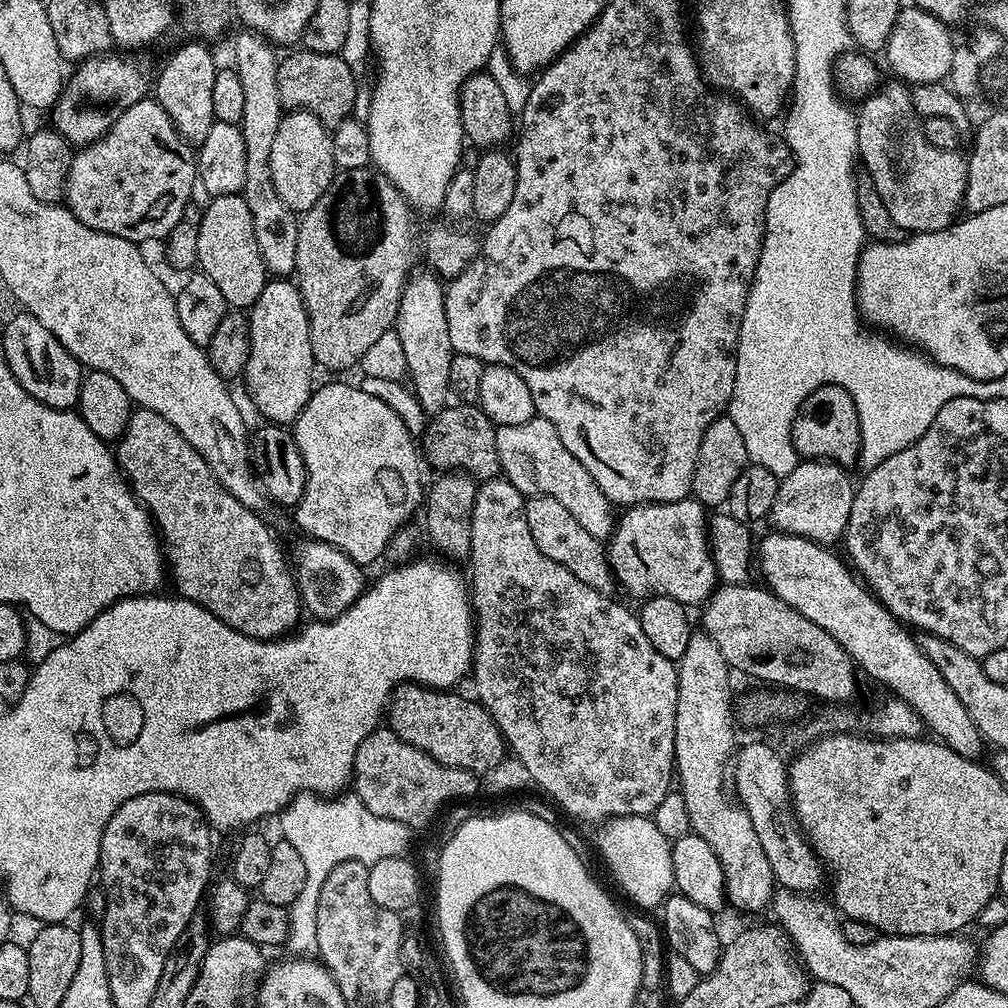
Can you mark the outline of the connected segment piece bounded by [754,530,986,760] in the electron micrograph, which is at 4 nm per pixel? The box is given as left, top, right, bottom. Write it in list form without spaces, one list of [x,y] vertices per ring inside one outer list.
[[[769,531],[769,536],[759,537],[758,547],[754,552],[754,560],[758,572],[764,575],[763,587],[773,592],[786,606],[794,606],[798,614],[810,618],[814,626],[822,626],[826,634],[830,634],[846,650],[846,654],[861,673],[864,672],[872,680],[885,684],[895,699],[906,702],[918,714],[921,725],[928,728],[939,743],[945,744],[954,754],[962,754],[967,760],[976,760],[986,749],[984,735],[974,726],[974,718],[966,711],[966,706],[958,699],[958,694],[946,686],[938,668],[920,648],[919,639],[905,625],[901,624],[892,611],[882,601],[876,599],[871,591],[858,579],[857,573],[847,563],[844,564],[832,553],[831,547],[816,543],[805,536],[795,536],[789,532]]]

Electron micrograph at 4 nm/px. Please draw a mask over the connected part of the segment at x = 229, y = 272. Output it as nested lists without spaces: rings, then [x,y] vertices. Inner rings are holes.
[[[243,195],[213,196],[209,204],[200,212],[198,230],[198,250],[196,264],[222,290],[229,309],[248,310],[262,294],[270,277],[264,268],[262,254],[258,252],[258,238],[254,236],[254,218],[250,216],[250,206],[246,206]]]

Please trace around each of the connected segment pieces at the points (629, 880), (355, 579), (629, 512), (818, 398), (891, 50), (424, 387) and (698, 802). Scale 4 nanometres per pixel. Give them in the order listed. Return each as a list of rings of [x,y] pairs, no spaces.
[[[613,816],[605,819],[599,828],[596,844],[600,847],[600,856],[608,863],[621,890],[640,907],[637,909],[659,909],[674,888],[672,846],[662,830],[647,816]]]
[[[313,539],[308,544],[308,546],[303,548],[297,566],[296,564],[294,566],[294,579],[300,589],[303,607],[307,611],[309,608],[313,612],[311,615],[315,619],[332,620],[335,616],[341,616],[364,592],[366,587],[366,579],[364,580],[365,569],[361,565],[354,563],[345,552],[338,550],[333,544]]]
[[[689,498],[686,500],[679,500],[678,502],[670,502],[669,504],[633,504],[625,507],[624,512],[619,513],[618,519],[615,521],[612,529],[612,535],[608,537],[606,541],[606,551],[608,554],[608,565],[612,568],[612,574],[616,577],[619,587],[625,588],[632,596],[640,596],[639,598],[647,598],[650,596],[669,596],[674,598],[679,604],[685,606],[697,606],[703,605],[707,601],[708,597],[712,595],[714,589],[718,584],[718,577],[716,575],[716,567],[712,561],[712,549],[708,546],[708,530],[706,527],[706,509],[699,500],[695,498]]]
[[[827,384],[811,392],[792,427],[792,441],[797,457],[823,458],[845,466],[855,465],[860,458],[860,427],[852,395],[837,384]]]
[[[915,6],[901,7],[898,22],[890,30],[886,57],[895,75],[909,86],[918,84],[939,84],[949,79],[955,47],[949,25],[944,24],[934,14]]]
[[[435,271],[418,272],[409,275],[404,286],[394,330],[402,342],[402,350],[406,353],[407,379],[412,380],[410,388],[422,412],[439,414],[450,404],[450,362],[454,355],[450,342],[450,326],[446,326],[445,285]]]
[[[702,628],[693,629],[686,652],[677,665],[679,674],[678,706],[675,707],[676,763],[675,775],[678,777],[678,791],[686,802],[686,812],[690,814],[692,832],[710,842],[710,850],[718,854],[718,862],[722,862],[722,874],[726,878],[728,891],[727,903],[744,912],[758,912],[767,909],[772,903],[774,889],[777,887],[775,874],[772,873],[769,859],[758,842],[754,822],[750,822],[750,814],[741,806],[739,799],[730,787],[730,769],[738,751],[736,744],[736,710],[730,675],[732,669],[723,657],[721,650],[715,645],[708,632]]]

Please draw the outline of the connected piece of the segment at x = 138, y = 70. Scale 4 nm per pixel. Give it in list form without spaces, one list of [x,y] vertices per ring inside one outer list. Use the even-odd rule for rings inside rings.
[[[97,54],[81,60],[75,65],[76,73],[67,77],[63,92],[55,107],[51,109],[51,127],[62,133],[73,146],[92,144],[101,140],[110,130],[114,119],[107,108],[123,110],[134,102],[149,95],[150,85],[154,80],[154,68],[143,64],[136,54]]]

